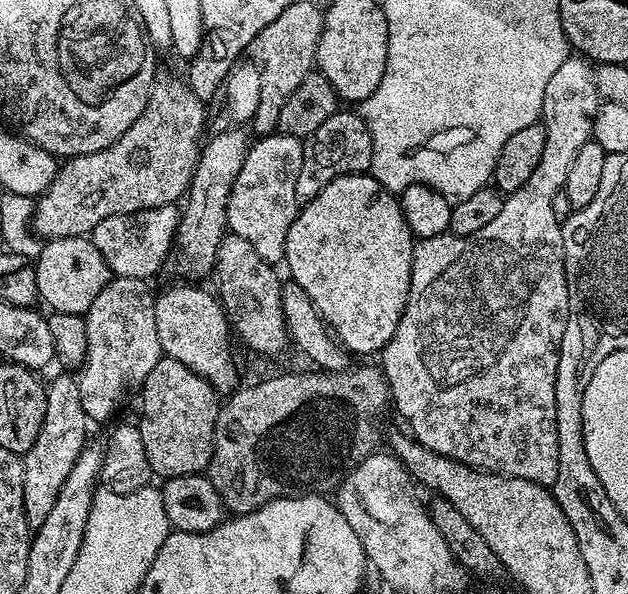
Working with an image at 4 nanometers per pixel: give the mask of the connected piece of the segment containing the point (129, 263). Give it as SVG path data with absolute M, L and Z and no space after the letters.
M175 204L108 217L96 225L92 232L92 240L96 249L103 255L106 266L117 278L150 281L161 269L162 262L170 253L172 255L179 218L180 211Z

